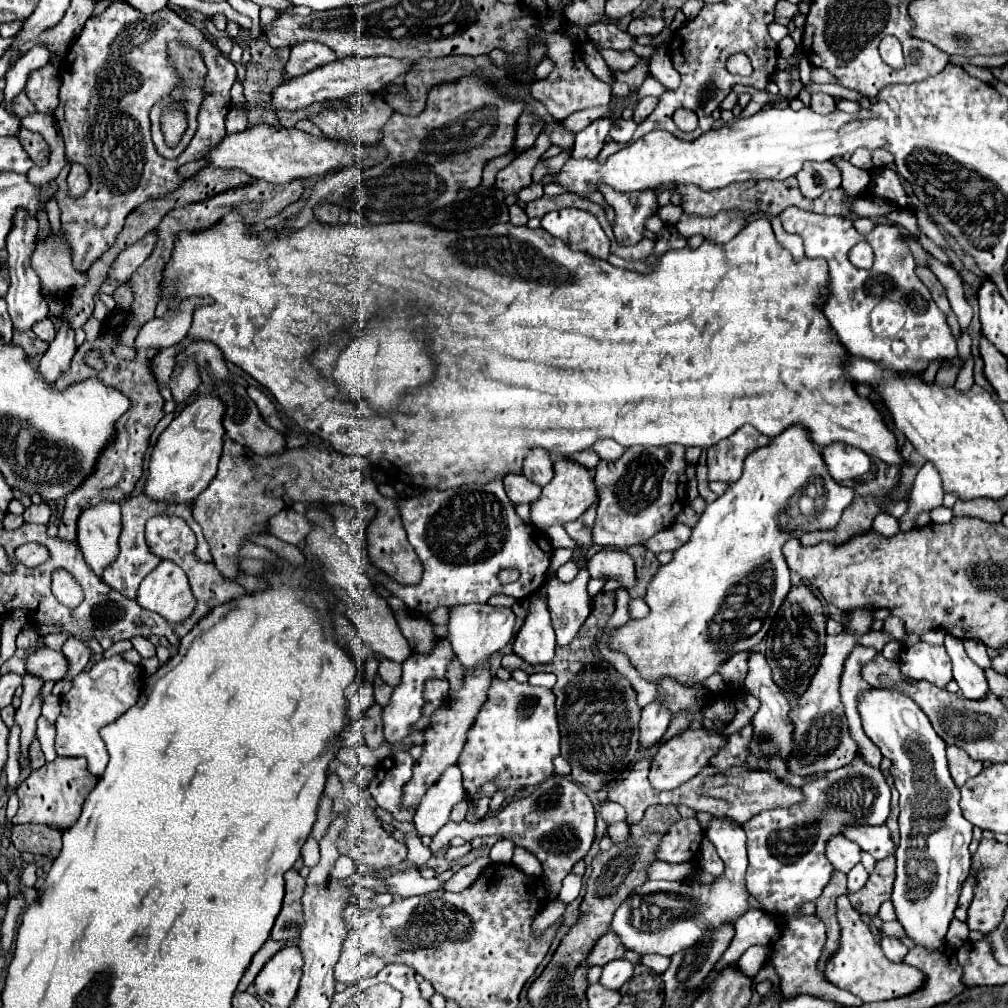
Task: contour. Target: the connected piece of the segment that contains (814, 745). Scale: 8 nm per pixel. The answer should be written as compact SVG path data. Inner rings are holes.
M862 608L852 612L852 618L848 622L848 632L844 630L836 636L826 636L826 650L822 662L816 674L812 676L808 690L800 696L796 704L792 704L790 710L790 720L794 724L794 738L788 760L788 772L794 772L798 776L812 776L818 772L842 768L844 764L850 764L856 758L858 744L850 736L838 686L840 686L840 672L848 652L854 646L858 646L858 638L870 630L870 624L872 624L872 610Z

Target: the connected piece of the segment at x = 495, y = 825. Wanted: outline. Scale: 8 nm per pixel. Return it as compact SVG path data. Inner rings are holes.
M548 778L542 784L538 784L528 798L514 800L498 814L486 816L476 824L472 822L472 832L478 838L492 834L512 838L516 846L530 850L542 862L550 890L558 894L564 876L570 874L574 864L588 854L594 842L594 826L596 826L596 814L588 794L572 780Z

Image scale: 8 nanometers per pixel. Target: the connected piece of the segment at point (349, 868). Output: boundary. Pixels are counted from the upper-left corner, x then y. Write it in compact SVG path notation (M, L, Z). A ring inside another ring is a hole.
M340 856L340 858L336 860L336 864L332 866L332 870L330 870L330 876L334 876L334 878L346 878L346 876L354 874L356 870L358 870L358 868L356 868L356 864L352 862L352 858Z

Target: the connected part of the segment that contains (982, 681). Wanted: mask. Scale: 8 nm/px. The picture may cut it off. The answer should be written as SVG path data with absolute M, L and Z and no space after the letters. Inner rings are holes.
M946 633L944 647L952 658L954 680L958 682L962 694L970 700L984 700L988 696L988 682L984 670L966 656L963 640Z

